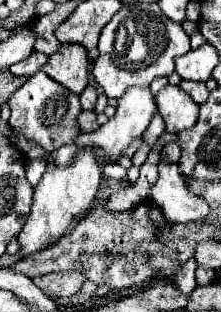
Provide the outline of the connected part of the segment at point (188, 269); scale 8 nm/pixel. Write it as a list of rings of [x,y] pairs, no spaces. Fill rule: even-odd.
[[[191,258],[191,260],[185,262],[183,270],[179,270],[179,274],[173,276],[175,286],[179,288],[181,294],[191,294],[191,290],[197,286],[197,284],[195,284],[195,268],[197,268],[197,264],[195,264],[195,260]]]

